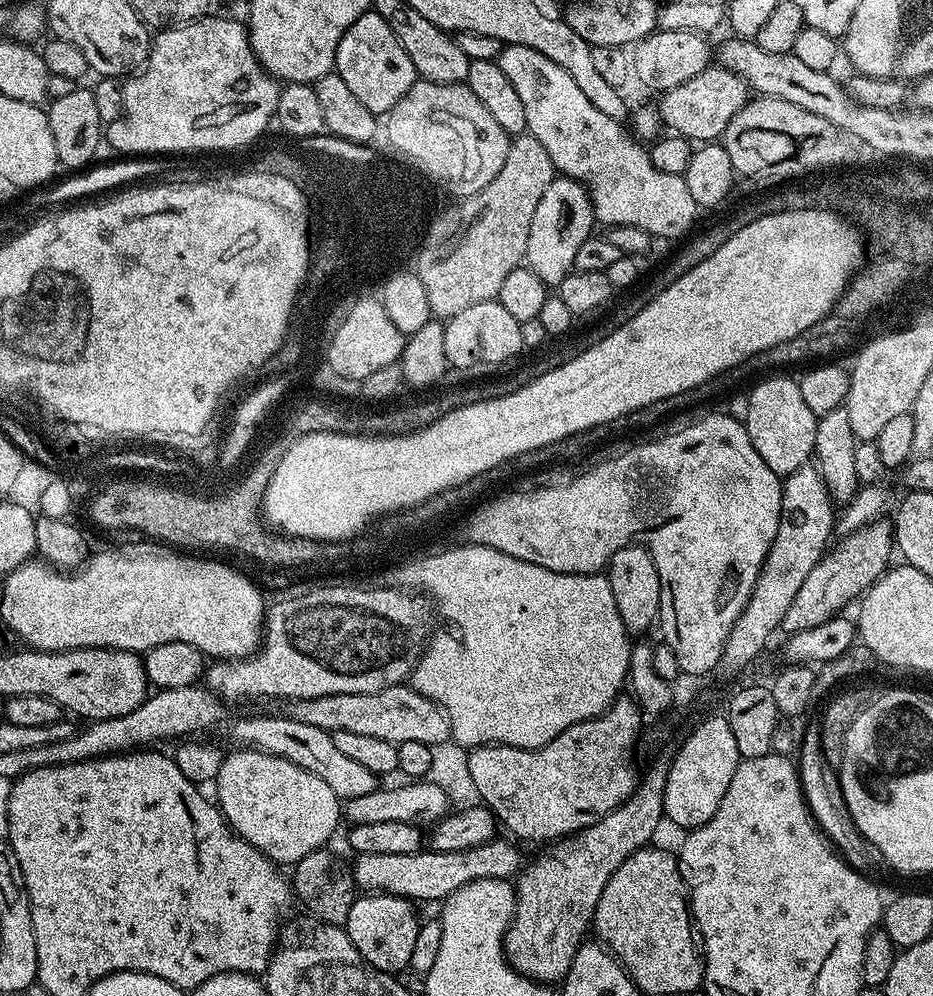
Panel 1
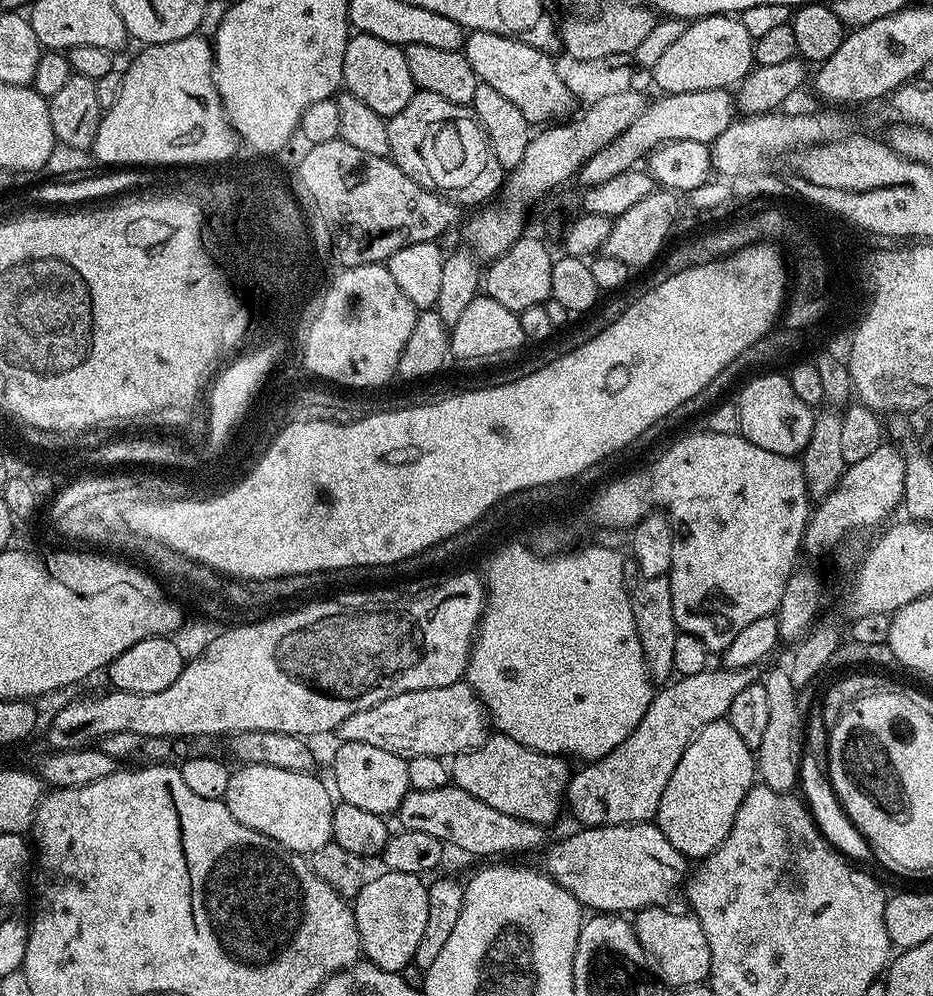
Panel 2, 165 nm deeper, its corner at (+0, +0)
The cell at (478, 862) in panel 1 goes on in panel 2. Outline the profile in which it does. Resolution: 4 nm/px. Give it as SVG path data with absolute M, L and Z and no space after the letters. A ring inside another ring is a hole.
M655 823L604 824L601 828L584 826L579 830L581 832L576 832L573 836L558 841L557 844L547 845L543 853L545 856L542 868L555 884L574 894L576 901L593 913L635 914L644 908L667 905L668 899L675 894L676 887L679 884L681 887L689 875L689 857L682 855Z

